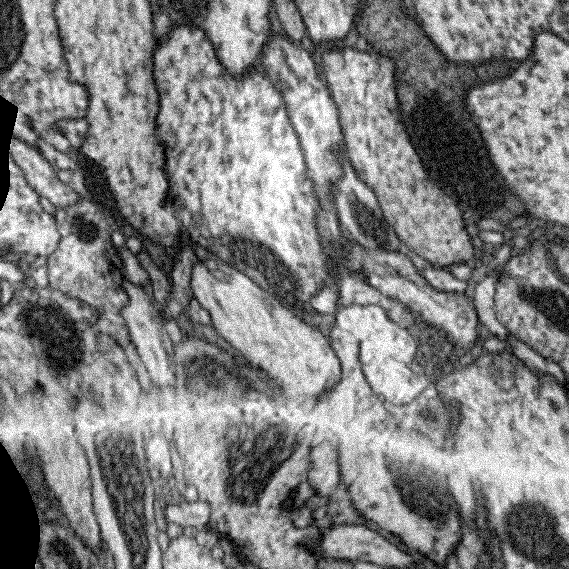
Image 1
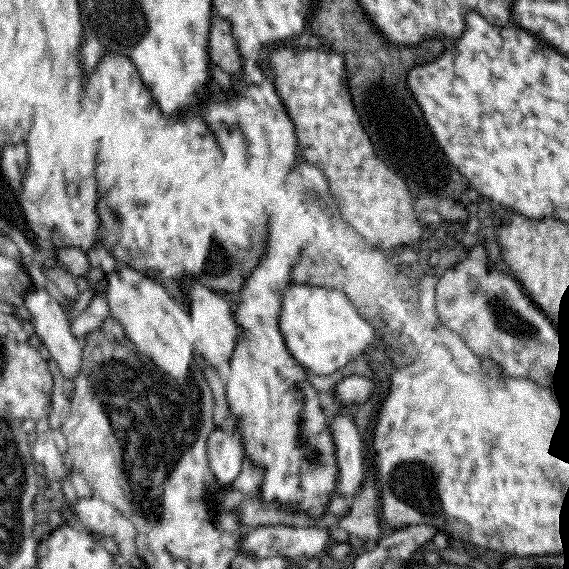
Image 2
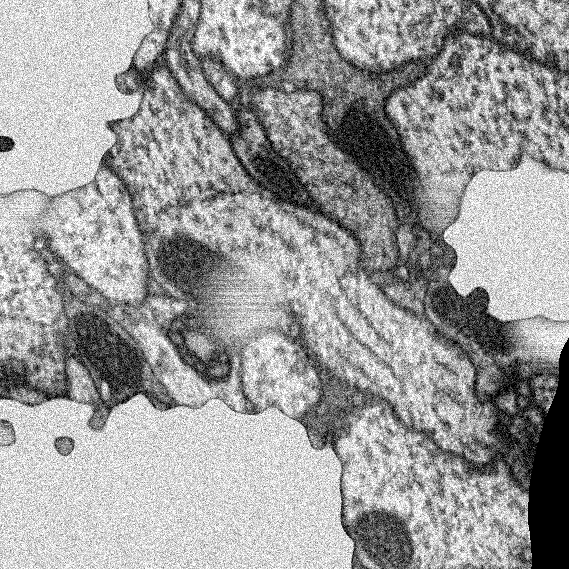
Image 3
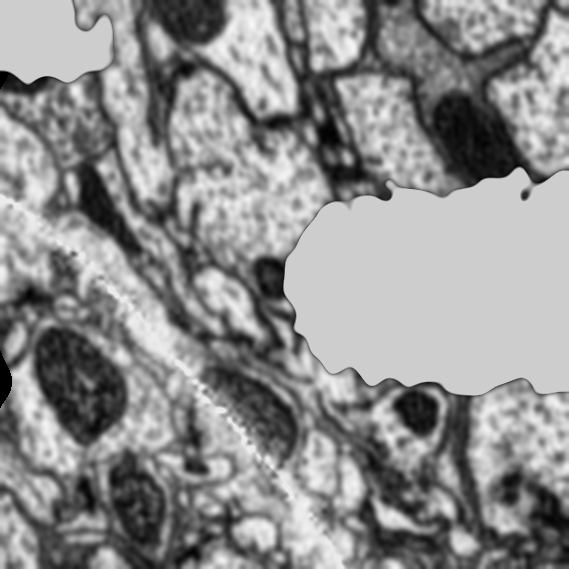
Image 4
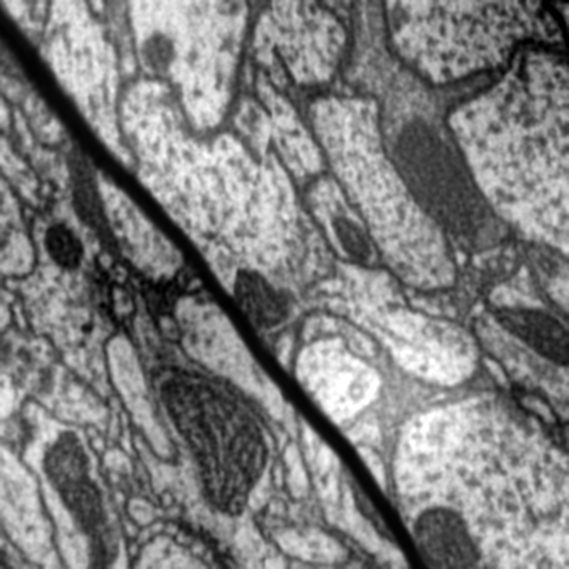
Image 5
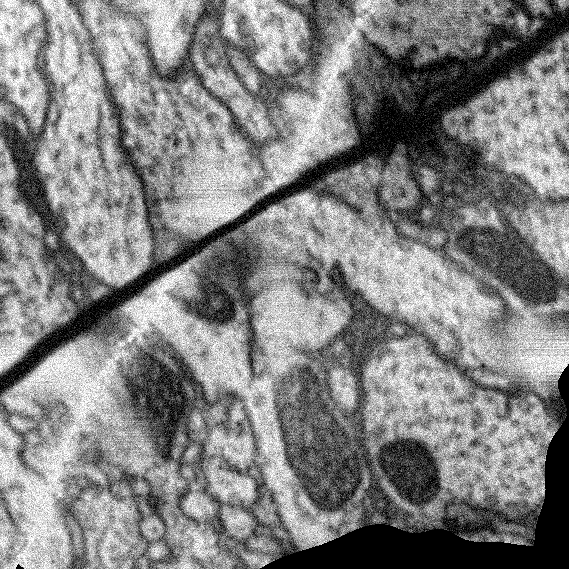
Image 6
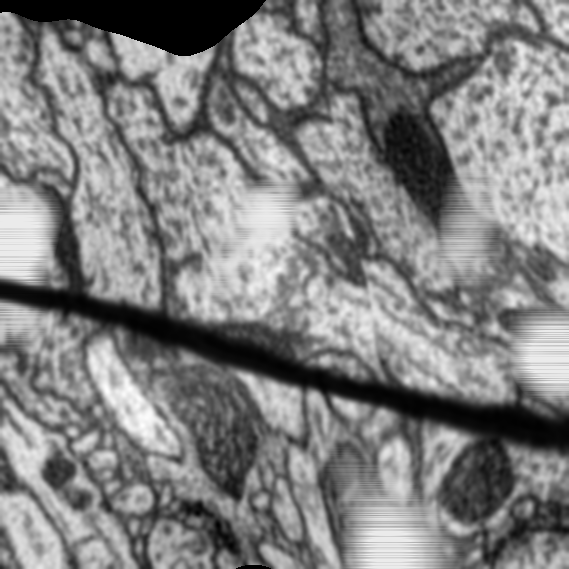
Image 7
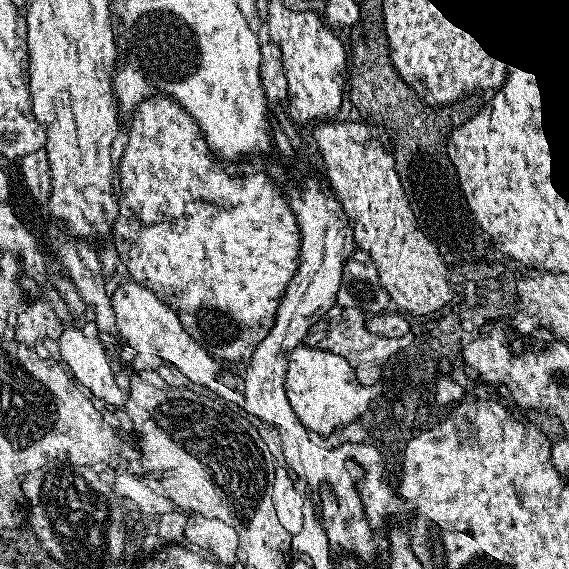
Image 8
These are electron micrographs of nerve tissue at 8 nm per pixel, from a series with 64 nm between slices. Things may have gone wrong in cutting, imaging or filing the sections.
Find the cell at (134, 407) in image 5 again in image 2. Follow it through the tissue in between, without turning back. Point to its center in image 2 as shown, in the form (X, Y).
(50, 323)

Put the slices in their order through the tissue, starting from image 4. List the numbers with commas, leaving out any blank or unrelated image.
4, 8, 2, 1, 5, 7, 6, 3

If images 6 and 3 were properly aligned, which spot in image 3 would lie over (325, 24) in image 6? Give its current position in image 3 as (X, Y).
(301, 29)

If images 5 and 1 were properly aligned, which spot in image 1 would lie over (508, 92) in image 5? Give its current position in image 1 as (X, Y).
(524, 82)

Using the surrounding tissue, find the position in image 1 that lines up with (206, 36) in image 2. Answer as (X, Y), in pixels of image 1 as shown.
(272, 1)

